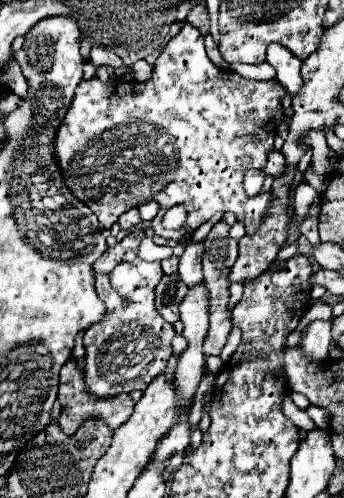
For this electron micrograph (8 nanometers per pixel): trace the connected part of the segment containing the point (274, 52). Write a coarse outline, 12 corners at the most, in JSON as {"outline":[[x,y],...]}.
{"outline":[[270,44],[266,62],[276,68],[278,82],[298,92],[302,60],[288,48]]}

